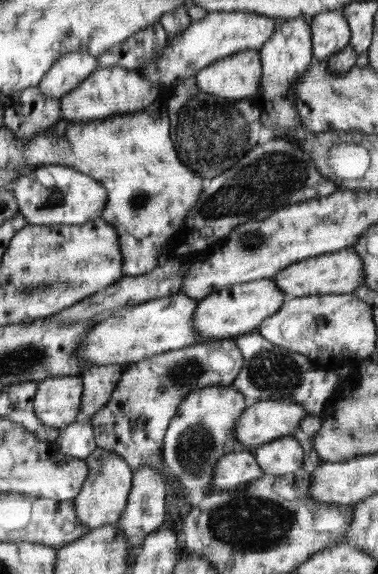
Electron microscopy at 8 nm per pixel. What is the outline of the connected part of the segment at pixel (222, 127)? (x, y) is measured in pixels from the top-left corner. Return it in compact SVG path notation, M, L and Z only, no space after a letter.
M195 77L182 79L172 86L171 97L167 100L167 115L170 123L170 139L181 161L196 171L205 182L234 166L252 147L258 145L262 130L261 109L254 98L230 102L216 95L207 95L197 85Z

